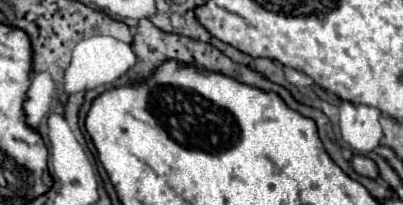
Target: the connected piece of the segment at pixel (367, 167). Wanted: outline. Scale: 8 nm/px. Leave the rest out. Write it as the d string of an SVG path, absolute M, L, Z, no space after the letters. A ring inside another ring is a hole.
M355 155L355 157L351 159L351 165L353 165L353 169L355 169L359 175L363 175L363 177L371 177L371 179L375 179L375 177L379 175L377 165L375 165L369 157Z

